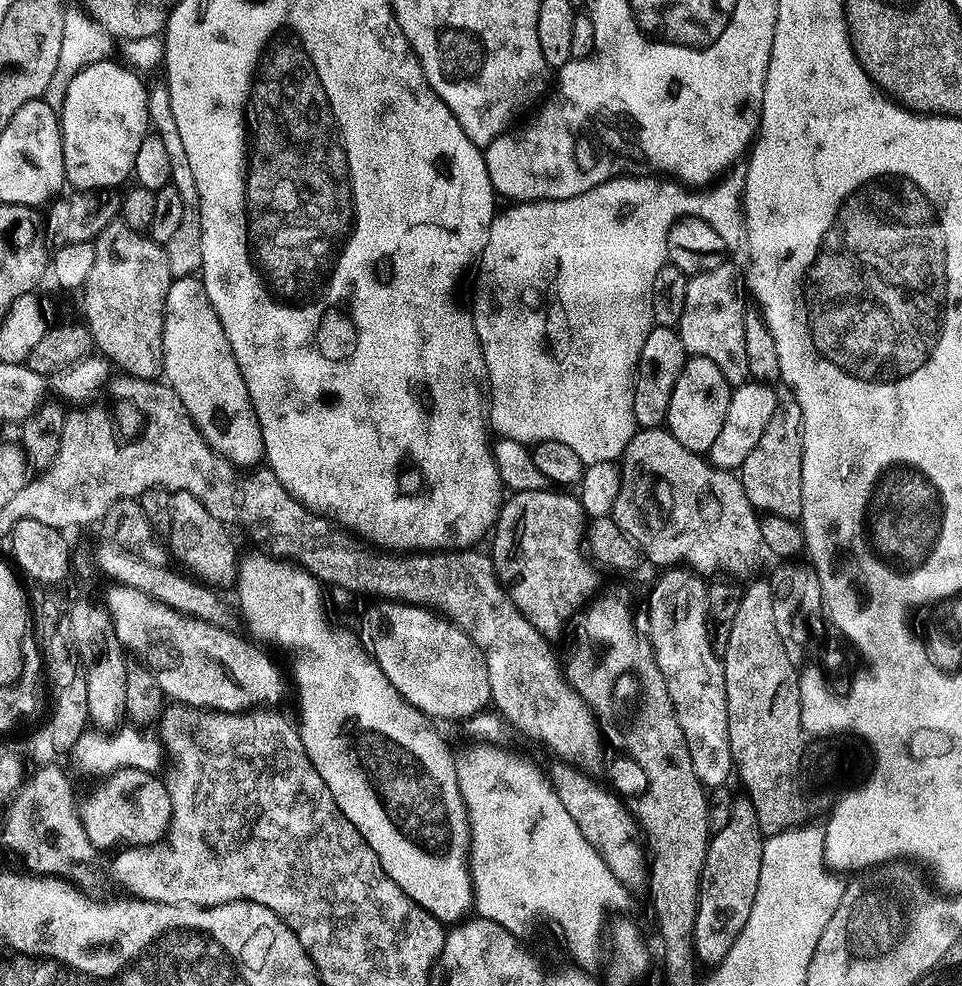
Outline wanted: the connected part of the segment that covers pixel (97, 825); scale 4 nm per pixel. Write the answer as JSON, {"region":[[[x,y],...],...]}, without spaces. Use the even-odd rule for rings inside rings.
{"region":[[[123,768],[99,784],[102,785],[85,804],[83,801],[79,809],[86,838],[90,838],[97,850],[116,850],[121,846],[145,848],[168,835],[168,827],[172,821],[172,803],[167,783],[159,775]]]}

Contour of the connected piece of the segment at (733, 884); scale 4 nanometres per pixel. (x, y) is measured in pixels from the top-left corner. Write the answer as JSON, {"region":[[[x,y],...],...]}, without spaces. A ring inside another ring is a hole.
{"region":[[[747,795],[740,797],[732,804],[728,817],[720,829],[711,833],[708,841],[708,853],[704,869],[700,875],[700,897],[696,907],[696,921],[692,931],[692,950],[695,959],[701,964],[715,966],[730,954],[730,946],[742,934],[742,926],[746,926],[746,918],[750,918],[750,910],[754,910],[754,894],[758,894],[758,874],[762,874],[762,850],[766,837],[758,826],[758,816],[754,814],[754,808]]]}

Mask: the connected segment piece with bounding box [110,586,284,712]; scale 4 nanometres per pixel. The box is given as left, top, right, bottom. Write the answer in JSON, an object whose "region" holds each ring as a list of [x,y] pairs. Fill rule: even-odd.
{"region":[[[118,586],[114,588],[112,594],[112,604],[110,610],[112,613],[112,621],[114,622],[114,630],[118,634],[121,644],[128,649],[133,655],[139,657],[144,664],[148,665],[157,673],[162,674],[164,695],[169,701],[177,700],[176,704],[187,706],[189,708],[199,708],[201,710],[211,710],[213,712],[246,712],[249,710],[272,710],[284,700],[284,676],[280,673],[280,668],[259,648],[259,643],[253,642],[251,639],[243,640],[237,633],[225,628],[215,628],[210,624],[206,624],[201,620],[195,620],[190,616],[183,616],[180,612],[175,612],[173,608],[167,608],[166,605],[158,602],[154,598],[150,598],[146,594],[142,594],[142,590],[134,590],[133,588],[125,588]]]}

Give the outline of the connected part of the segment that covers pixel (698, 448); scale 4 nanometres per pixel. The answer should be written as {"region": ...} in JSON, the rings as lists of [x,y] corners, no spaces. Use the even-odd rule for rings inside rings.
{"region":[[[688,356],[682,374],[678,374],[678,382],[674,382],[674,394],[670,394],[666,421],[668,431],[674,438],[678,438],[678,442],[682,442],[682,446],[686,446],[686,450],[708,454],[722,434],[732,391],[722,370],[718,370],[710,358]]]}

